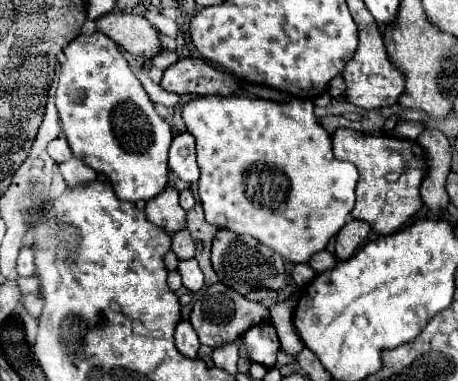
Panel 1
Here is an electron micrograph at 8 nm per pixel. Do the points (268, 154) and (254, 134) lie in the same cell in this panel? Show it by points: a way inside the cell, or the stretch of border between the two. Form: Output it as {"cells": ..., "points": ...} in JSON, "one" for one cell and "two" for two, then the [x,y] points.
{"cells":"one","points":[[256,143]]}

